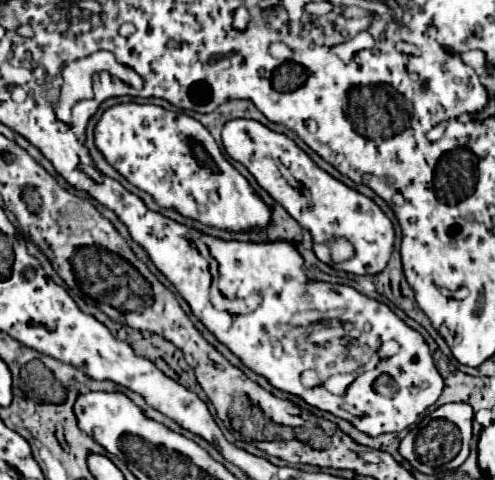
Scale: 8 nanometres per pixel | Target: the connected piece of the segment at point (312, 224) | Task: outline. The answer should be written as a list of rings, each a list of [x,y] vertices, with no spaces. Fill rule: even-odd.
[[[230,120],[225,124],[221,133],[224,150],[228,156],[248,168],[248,172],[256,178],[256,182],[280,204],[303,228],[308,228],[314,238],[314,254],[318,260],[330,264],[330,250],[328,240],[336,236],[346,236],[354,248],[354,264],[346,264],[346,272],[350,274],[378,274],[386,268],[392,248],[394,248],[394,228],[388,216],[376,206],[374,200],[366,198],[364,194],[348,188],[340,180],[326,174],[322,168],[318,168],[310,156],[300,150],[288,136],[272,132],[264,124],[256,120]],[[278,164],[284,164],[290,174],[310,192],[307,199],[300,190],[295,189],[286,182],[286,178],[280,174]]]

